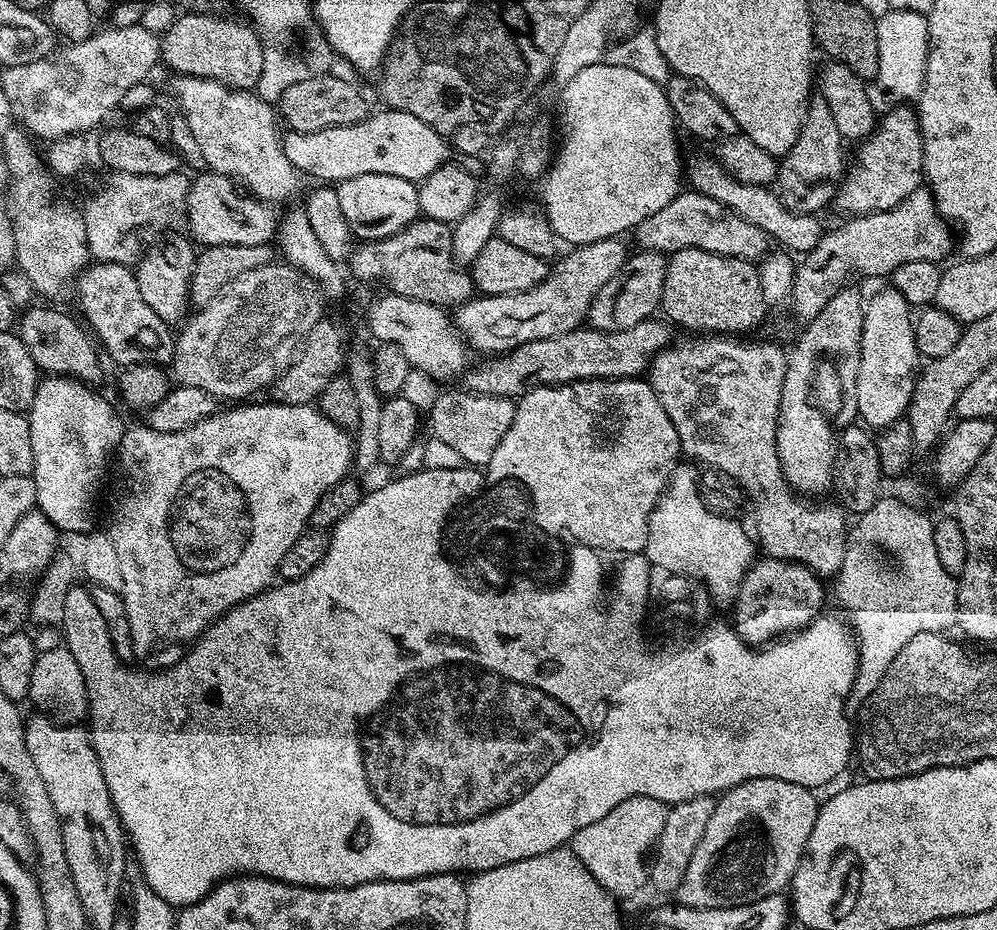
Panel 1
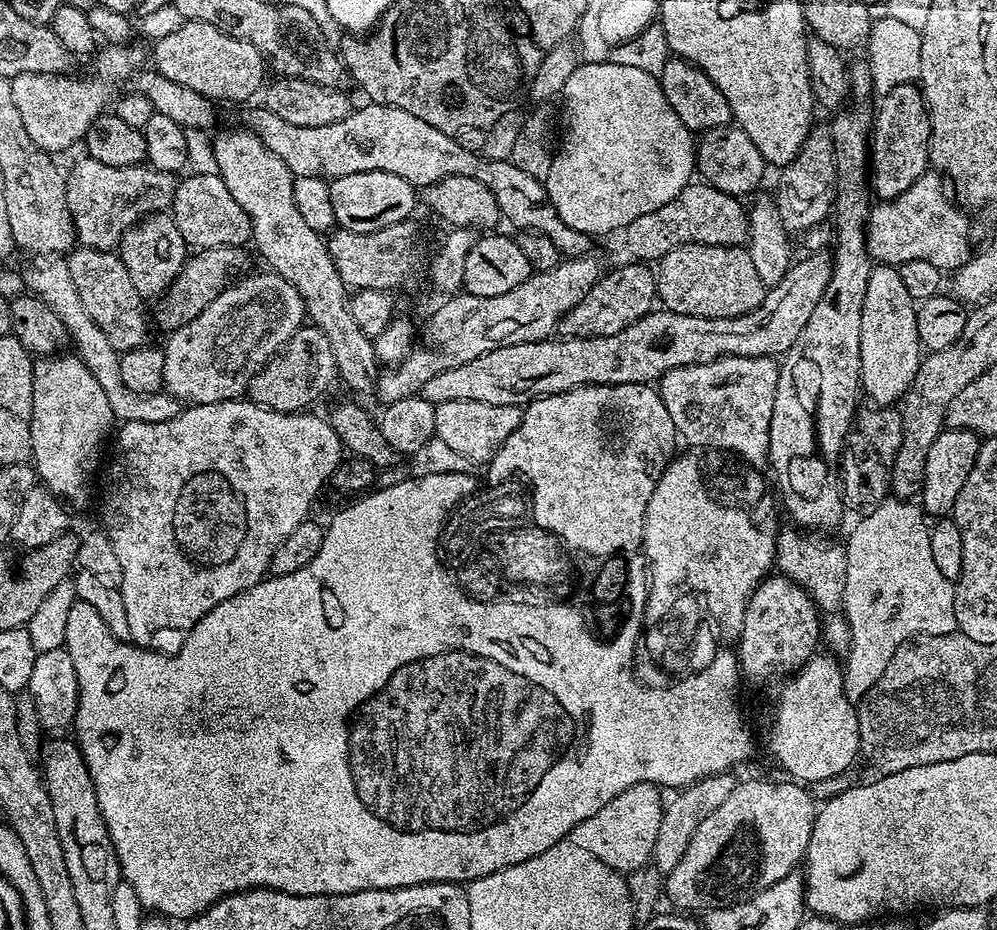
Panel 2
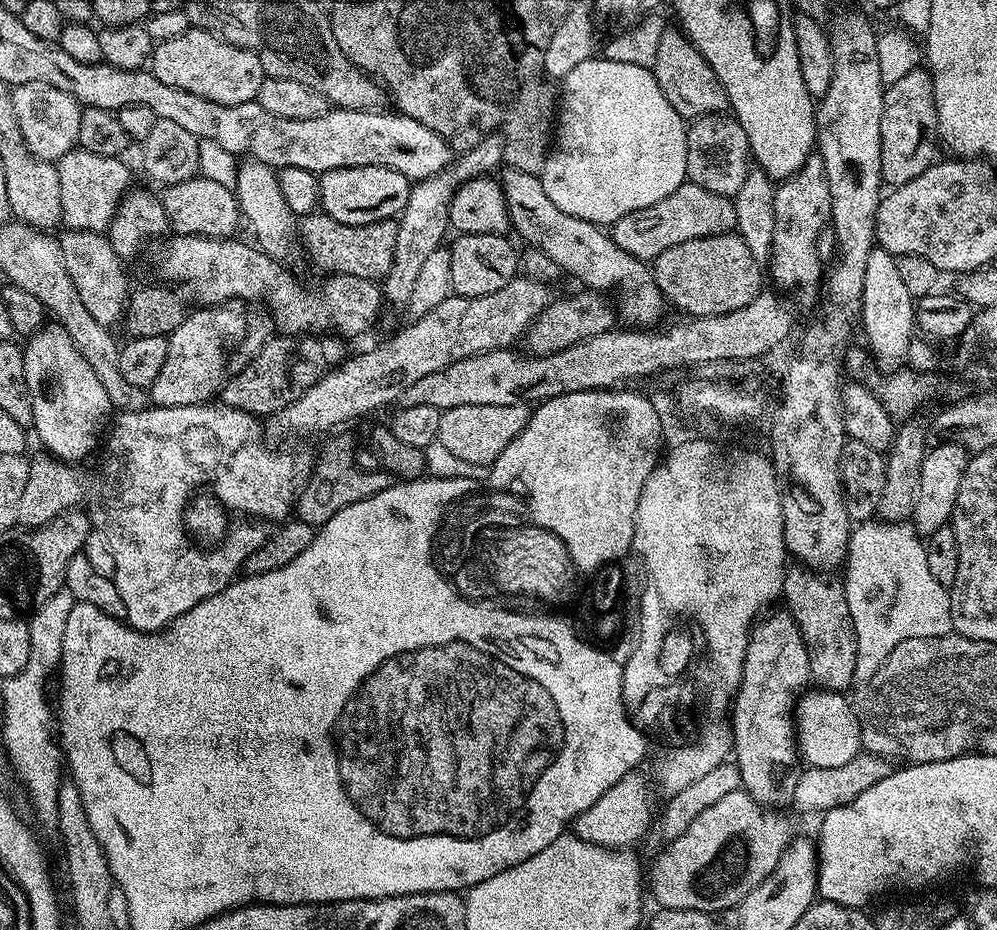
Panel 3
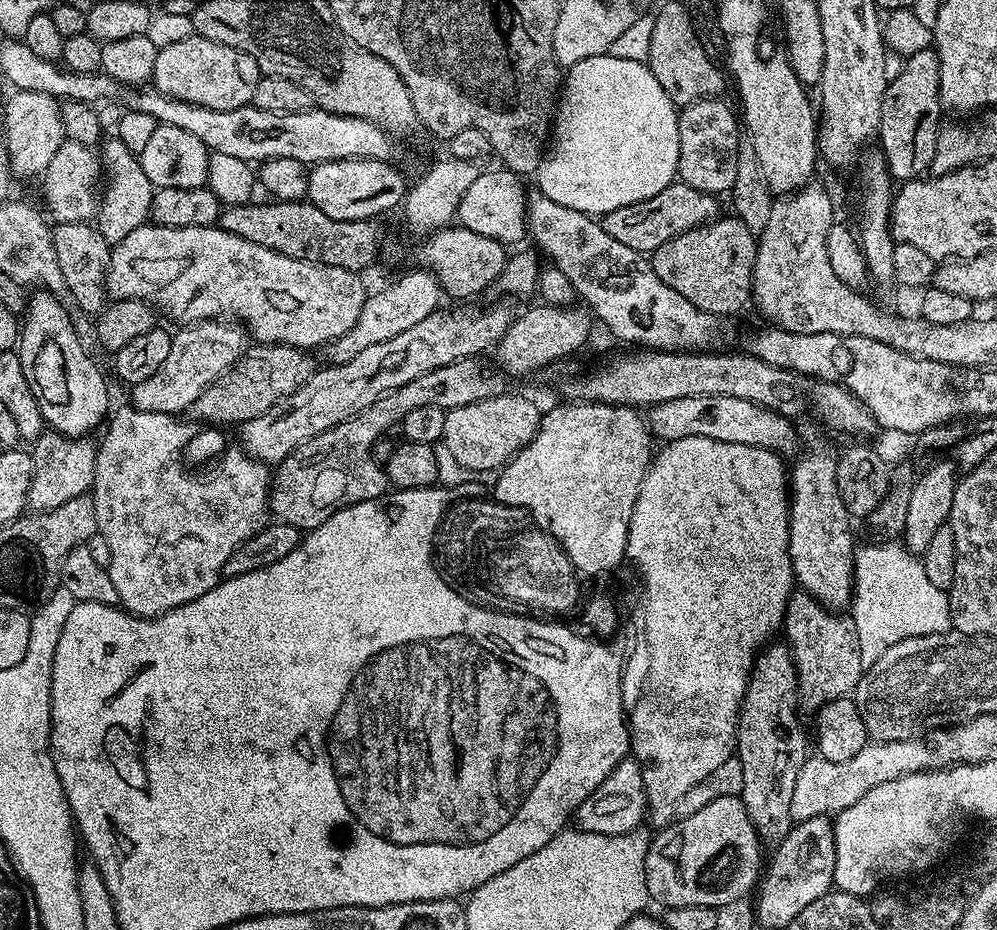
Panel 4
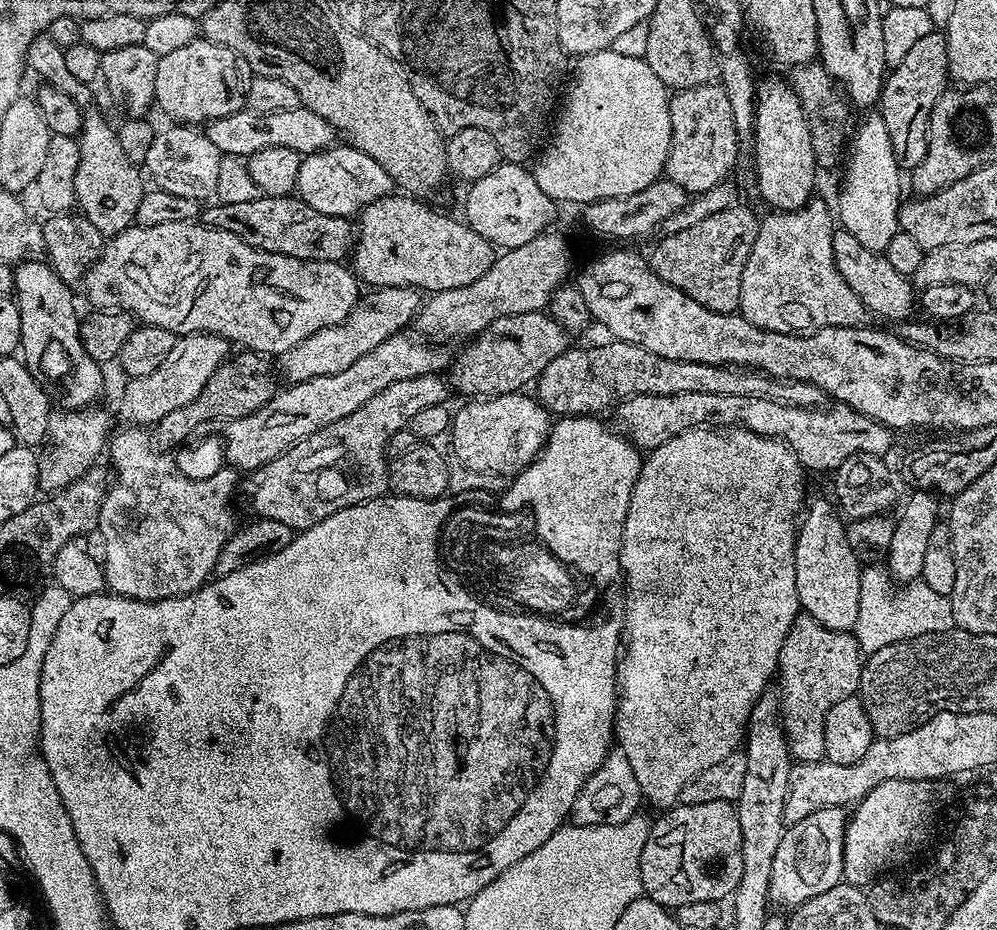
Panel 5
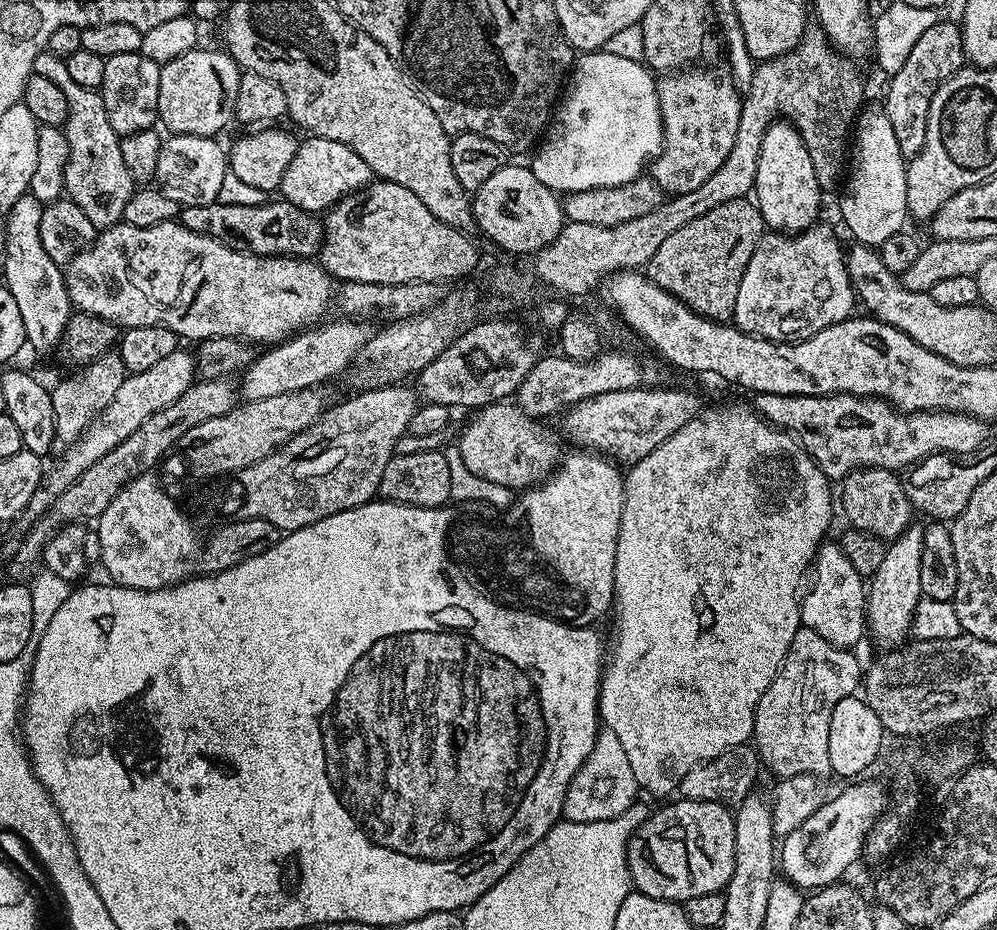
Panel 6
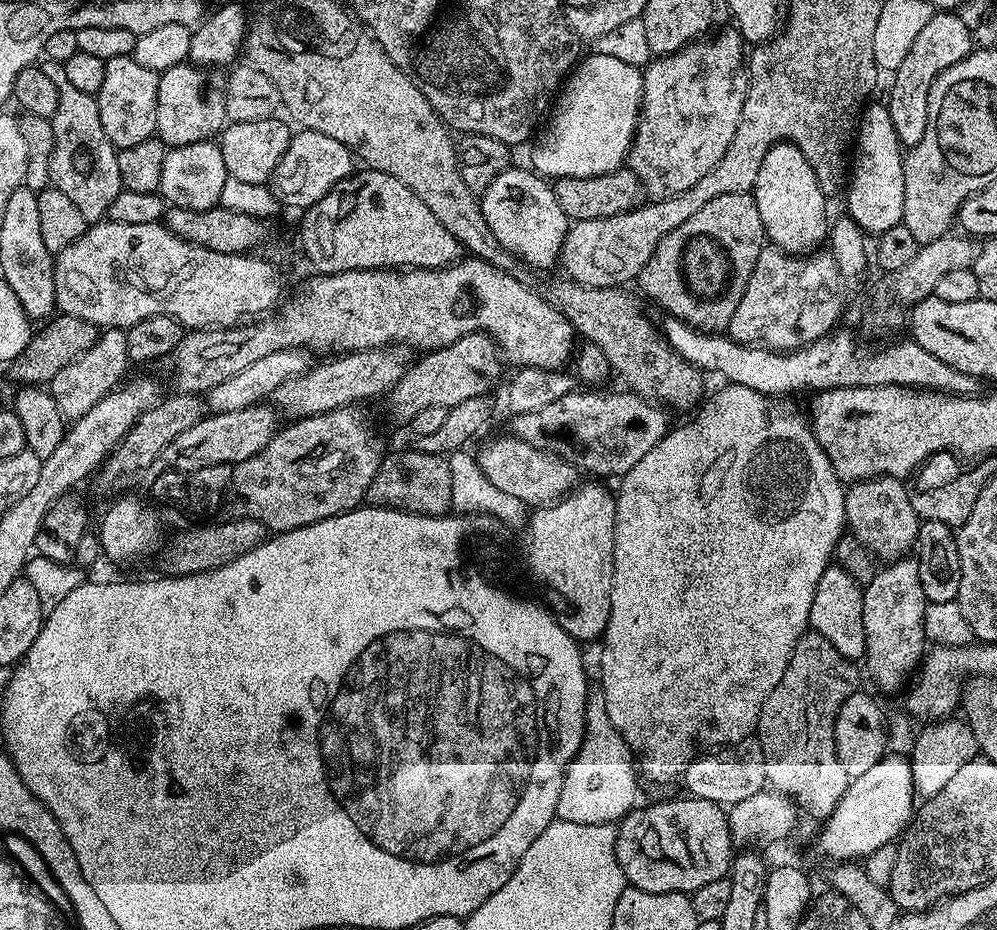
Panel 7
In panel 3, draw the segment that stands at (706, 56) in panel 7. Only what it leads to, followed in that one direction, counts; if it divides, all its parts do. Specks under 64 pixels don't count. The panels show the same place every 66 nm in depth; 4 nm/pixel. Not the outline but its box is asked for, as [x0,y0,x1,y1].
[687,114,750,196]

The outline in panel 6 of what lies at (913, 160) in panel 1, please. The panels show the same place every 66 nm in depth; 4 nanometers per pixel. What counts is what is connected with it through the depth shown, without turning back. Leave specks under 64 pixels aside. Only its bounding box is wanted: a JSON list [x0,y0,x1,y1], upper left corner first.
[882,23,962,158]

